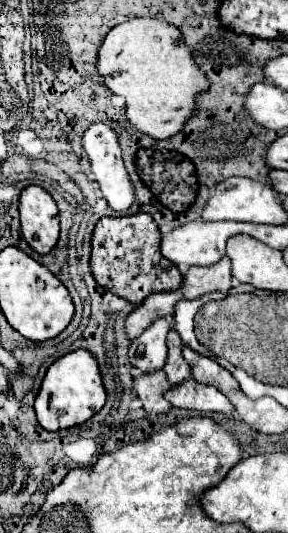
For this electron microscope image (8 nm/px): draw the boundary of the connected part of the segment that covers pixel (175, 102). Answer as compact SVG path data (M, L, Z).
M130 19L110 29L100 45L96 69L104 77L104 87L126 99L128 123L152 139L168 139L178 133L194 111L196 93L208 89L180 31L158 19Z

